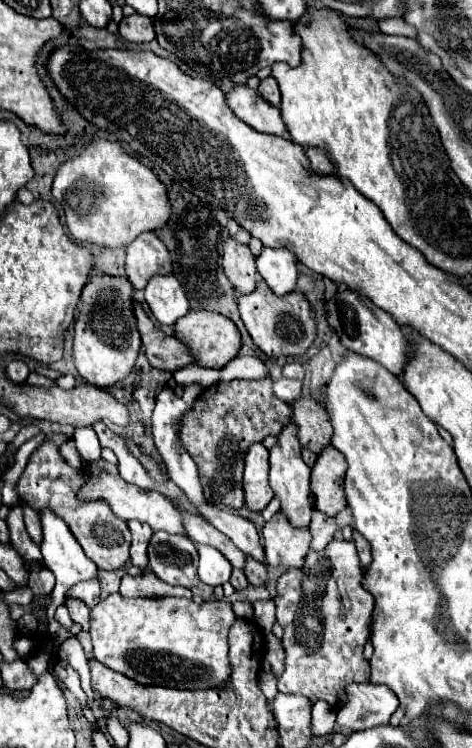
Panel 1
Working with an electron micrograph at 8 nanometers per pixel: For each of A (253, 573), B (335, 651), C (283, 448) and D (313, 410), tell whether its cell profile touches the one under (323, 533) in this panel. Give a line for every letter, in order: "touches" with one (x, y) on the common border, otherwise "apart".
A: apart
B: touches (323, 548)
C: touches (310, 518)
D: apart

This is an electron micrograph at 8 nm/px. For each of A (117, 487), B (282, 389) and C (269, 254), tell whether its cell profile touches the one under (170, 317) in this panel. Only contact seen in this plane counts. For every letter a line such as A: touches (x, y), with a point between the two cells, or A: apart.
A: apart
B: apart
C: apart

